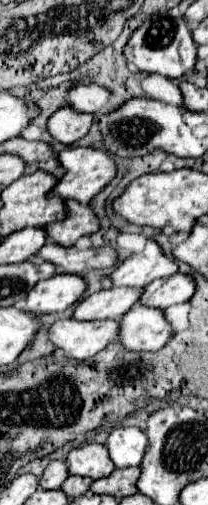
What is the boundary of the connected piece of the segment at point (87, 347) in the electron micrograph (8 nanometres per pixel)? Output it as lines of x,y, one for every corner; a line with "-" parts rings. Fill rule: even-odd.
58,320
50,328
50,340
68,356
88,360
118,338
118,320

